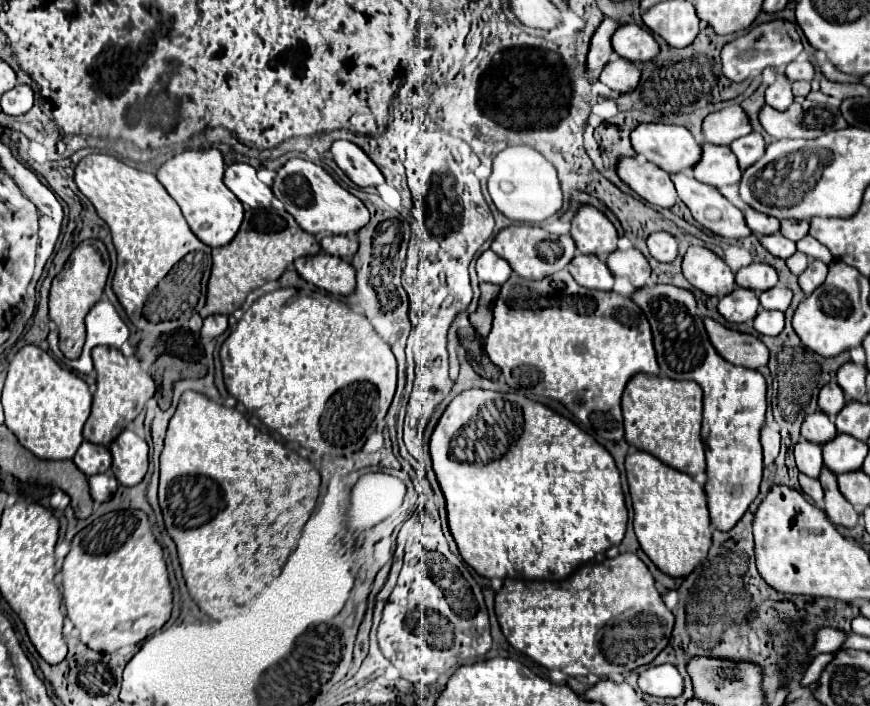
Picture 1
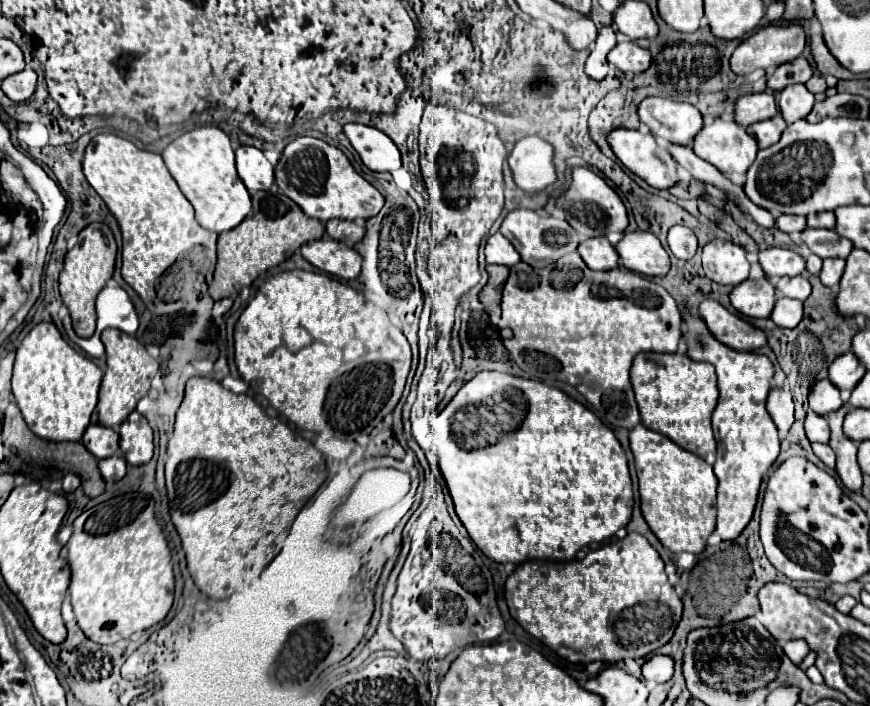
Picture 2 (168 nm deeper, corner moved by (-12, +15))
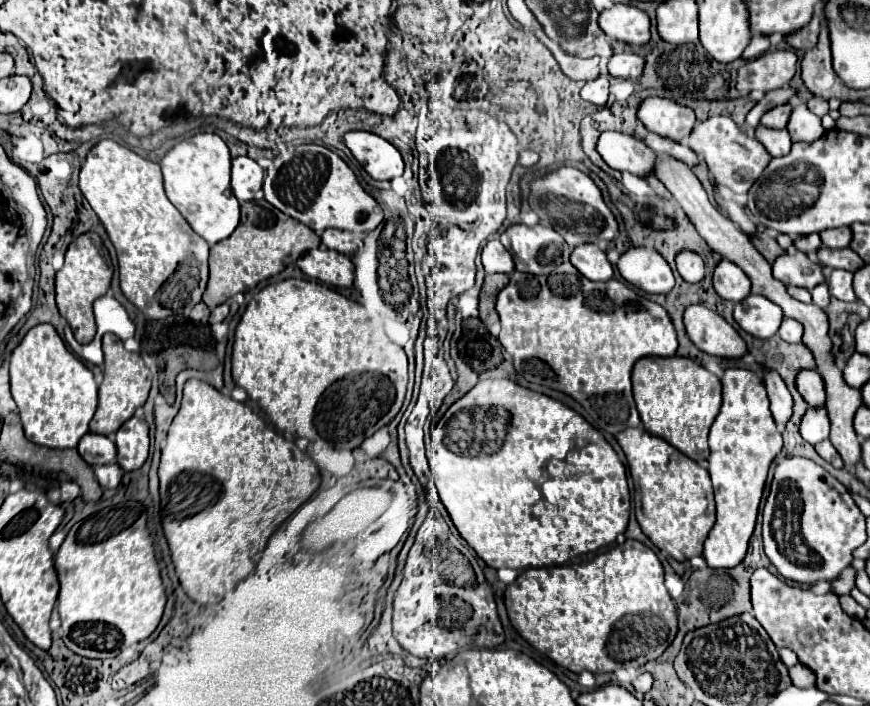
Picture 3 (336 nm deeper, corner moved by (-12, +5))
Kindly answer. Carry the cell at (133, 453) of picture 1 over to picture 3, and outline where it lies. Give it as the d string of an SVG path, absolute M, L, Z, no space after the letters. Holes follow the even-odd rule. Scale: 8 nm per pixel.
M131 417L117 431L117 463L123 471L139 469L149 455L149 429L143 419Z

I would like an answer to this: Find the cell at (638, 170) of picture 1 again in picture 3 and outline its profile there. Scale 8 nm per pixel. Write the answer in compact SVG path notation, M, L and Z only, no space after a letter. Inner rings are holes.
M601 133L601 137L597 139L597 153L611 169L629 171L639 177L649 175L655 167L655 153L649 151L643 141L625 133Z

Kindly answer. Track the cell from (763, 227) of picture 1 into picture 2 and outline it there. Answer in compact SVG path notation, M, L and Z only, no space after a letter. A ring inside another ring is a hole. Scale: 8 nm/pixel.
M781 213L781 215L777 215L777 227L785 233L793 233L793 231L799 233L801 229L805 229L805 217Z

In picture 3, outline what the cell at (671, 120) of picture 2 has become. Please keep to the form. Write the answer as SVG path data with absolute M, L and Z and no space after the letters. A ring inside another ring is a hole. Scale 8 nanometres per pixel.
M647 97L641 103L637 117L645 129L673 141L683 141L695 125L693 109L665 97Z

